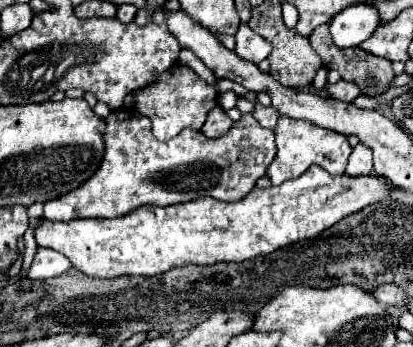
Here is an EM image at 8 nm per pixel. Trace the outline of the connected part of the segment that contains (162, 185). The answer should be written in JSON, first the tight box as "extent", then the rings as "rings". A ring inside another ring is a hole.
{"extent":[43,107,275,221],"rings":[[[121,107],[109,113],[105,119],[105,153],[103,159],[85,183],[81,187],[51,199],[45,203],[43,217],[49,221],[73,221],[73,219],[89,219],[89,217],[119,217],[127,215],[143,205],[175,205],[193,201],[197,197],[213,197],[219,201],[239,201],[247,193],[253,191],[259,177],[267,173],[267,167],[275,159],[275,135],[271,129],[263,129],[251,115],[243,115],[239,121],[233,123],[227,135],[209,139],[203,135],[203,131],[185,129],[177,137],[161,143],[151,133],[151,123],[145,115]]]}

